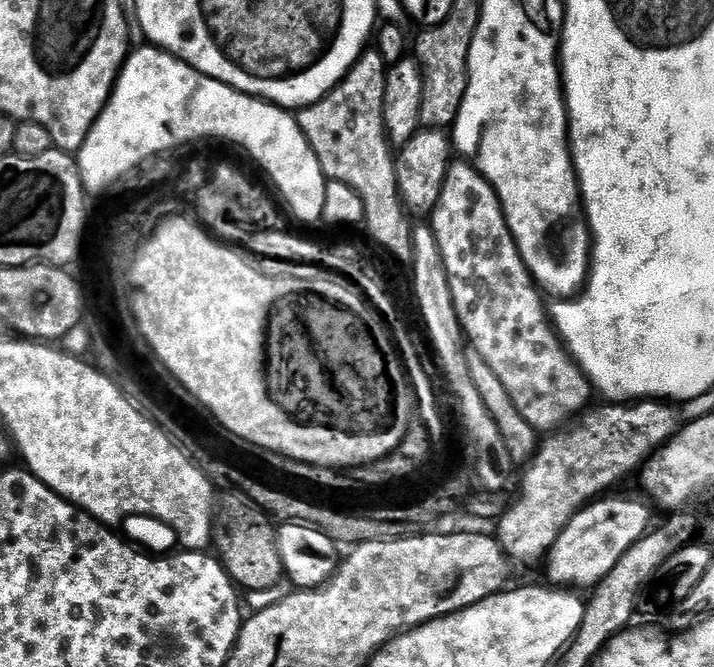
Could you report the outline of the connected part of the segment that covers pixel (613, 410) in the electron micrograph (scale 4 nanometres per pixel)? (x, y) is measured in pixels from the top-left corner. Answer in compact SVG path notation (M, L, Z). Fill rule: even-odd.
M645 398L639 402L612 402L604 407L608 408L593 407L565 423L559 430L545 435L548 437L539 441L534 455L527 461L528 469L520 480L520 493L512 505L507 505L506 511L498 520L498 539L506 555L513 561L547 557L562 530L580 513L585 504L615 489L612 487L619 480L626 479L632 471L635 473L650 456L660 452L682 428L681 413L677 409L675 412L672 409L675 407L668 402Z

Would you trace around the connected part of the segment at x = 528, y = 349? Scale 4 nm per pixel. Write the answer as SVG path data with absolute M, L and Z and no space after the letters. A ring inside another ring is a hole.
M452 162L449 166L440 197L430 213L430 225L449 278L450 294L460 327L471 349L486 358L486 366L498 374L498 382L506 386L506 394L510 394L518 414L526 418L528 425L537 430L555 429L562 421L583 413L589 407L588 399L594 396L594 389L562 347L560 338L550 325L546 308L536 294L538 285L520 257L495 190L471 163L459 163Z

